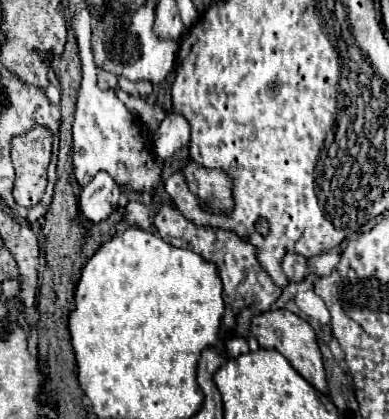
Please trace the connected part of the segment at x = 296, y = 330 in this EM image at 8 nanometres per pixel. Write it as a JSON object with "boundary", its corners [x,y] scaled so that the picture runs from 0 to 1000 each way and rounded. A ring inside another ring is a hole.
{"boundary":[[[702,740],[702,745],[681,745],[666,749],[645,764],[645,802],[666,816],[671,831],[702,831],[712,840],[722,840],[728,850],[738,850],[738,859],[748,864],[748,874],[825,940],[841,940],[841,912],[835,912],[835,883],[830,883],[830,864],[825,864],[825,840],[810,811],[810,792],[805,783],[774,764],[769,754],[748,749],[743,740]]]}

